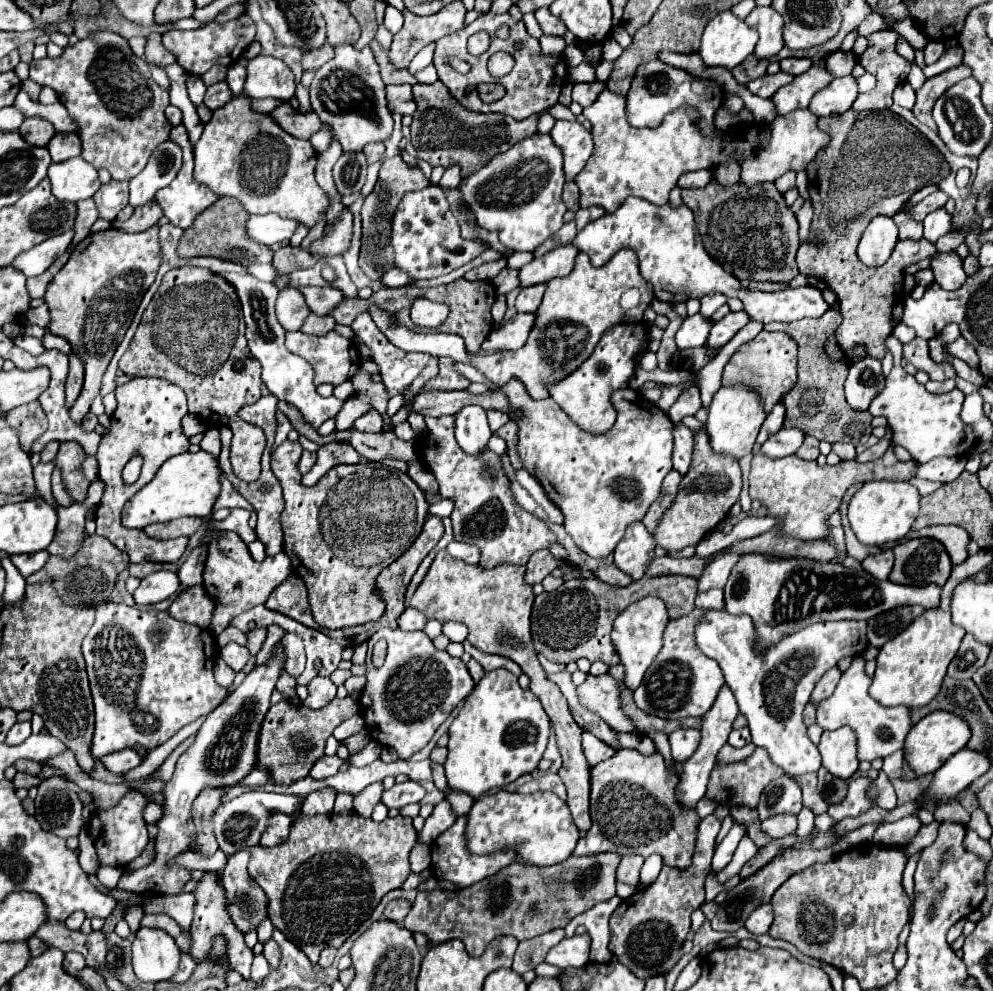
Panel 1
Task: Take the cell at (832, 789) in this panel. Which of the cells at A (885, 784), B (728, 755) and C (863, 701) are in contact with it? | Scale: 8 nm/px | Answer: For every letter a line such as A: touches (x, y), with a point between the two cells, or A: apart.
A: apart
B: apart
C: apart

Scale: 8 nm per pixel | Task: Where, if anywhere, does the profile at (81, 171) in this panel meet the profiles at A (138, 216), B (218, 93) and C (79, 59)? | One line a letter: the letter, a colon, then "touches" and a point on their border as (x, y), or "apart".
A: apart
B: apart
C: touches (89, 163)

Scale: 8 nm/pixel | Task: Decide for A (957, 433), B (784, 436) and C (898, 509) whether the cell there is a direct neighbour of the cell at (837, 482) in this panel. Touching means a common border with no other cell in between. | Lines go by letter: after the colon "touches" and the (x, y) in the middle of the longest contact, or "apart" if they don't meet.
A: touches (916, 459)
B: touches (773, 457)
C: touches (886, 479)

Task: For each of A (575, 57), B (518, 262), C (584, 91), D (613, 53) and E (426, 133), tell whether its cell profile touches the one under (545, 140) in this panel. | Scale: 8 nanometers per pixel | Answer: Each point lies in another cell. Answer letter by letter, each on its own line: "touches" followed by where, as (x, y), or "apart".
A: apart
B: touches (523, 251)
C: apart
D: apart
E: touches (497, 153)

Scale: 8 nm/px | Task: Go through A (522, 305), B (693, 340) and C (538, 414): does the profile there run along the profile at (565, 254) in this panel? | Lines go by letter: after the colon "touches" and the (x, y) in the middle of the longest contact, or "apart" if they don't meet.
A: touches (533, 285)
B: apart
C: apart

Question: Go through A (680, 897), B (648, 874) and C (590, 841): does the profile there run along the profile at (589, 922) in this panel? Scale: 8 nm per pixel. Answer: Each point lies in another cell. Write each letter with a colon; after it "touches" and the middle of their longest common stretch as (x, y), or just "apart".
A: touches (609, 929)
B: apart
C: apart

